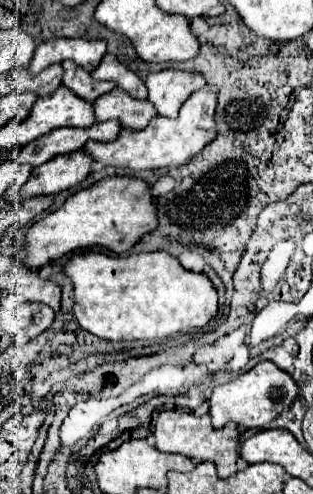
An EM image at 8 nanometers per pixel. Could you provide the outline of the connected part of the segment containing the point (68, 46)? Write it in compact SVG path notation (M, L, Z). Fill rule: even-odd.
M51 39L37 45L33 59L27 67L31 75L41 73L45 67L63 63L65 59L75 61L75 65L93 73L105 55L105 41L83 41L83 39Z

